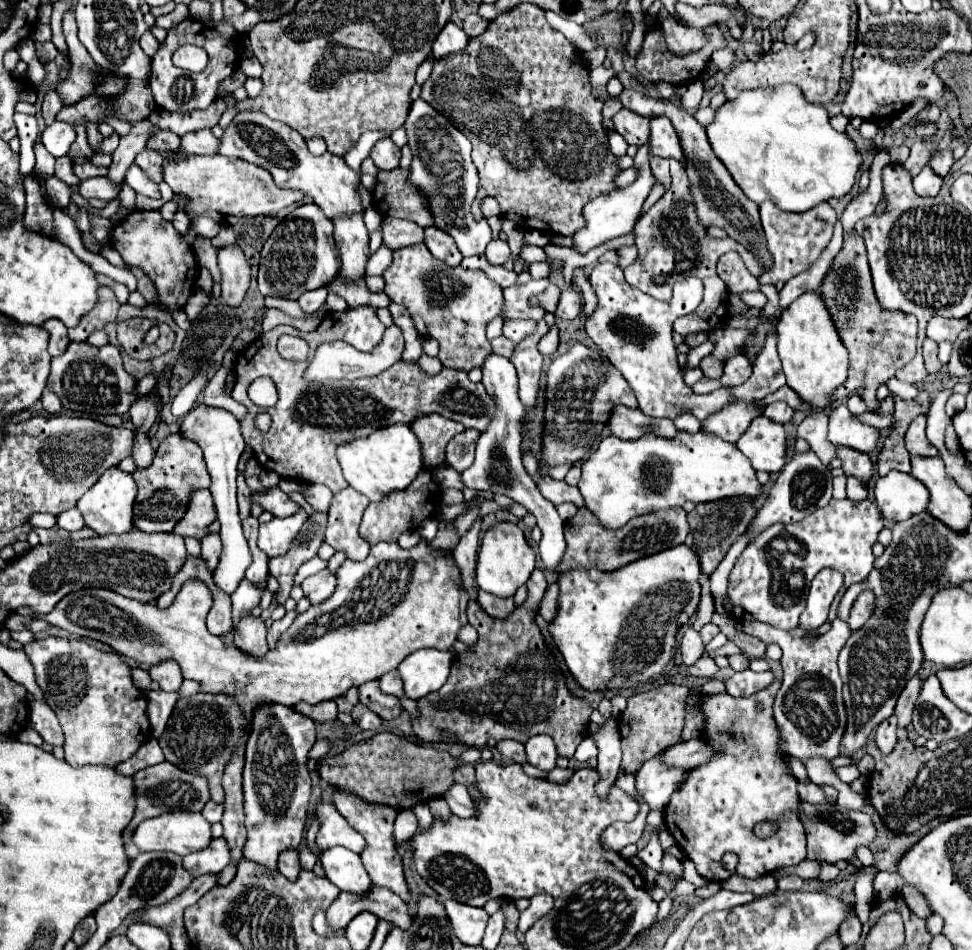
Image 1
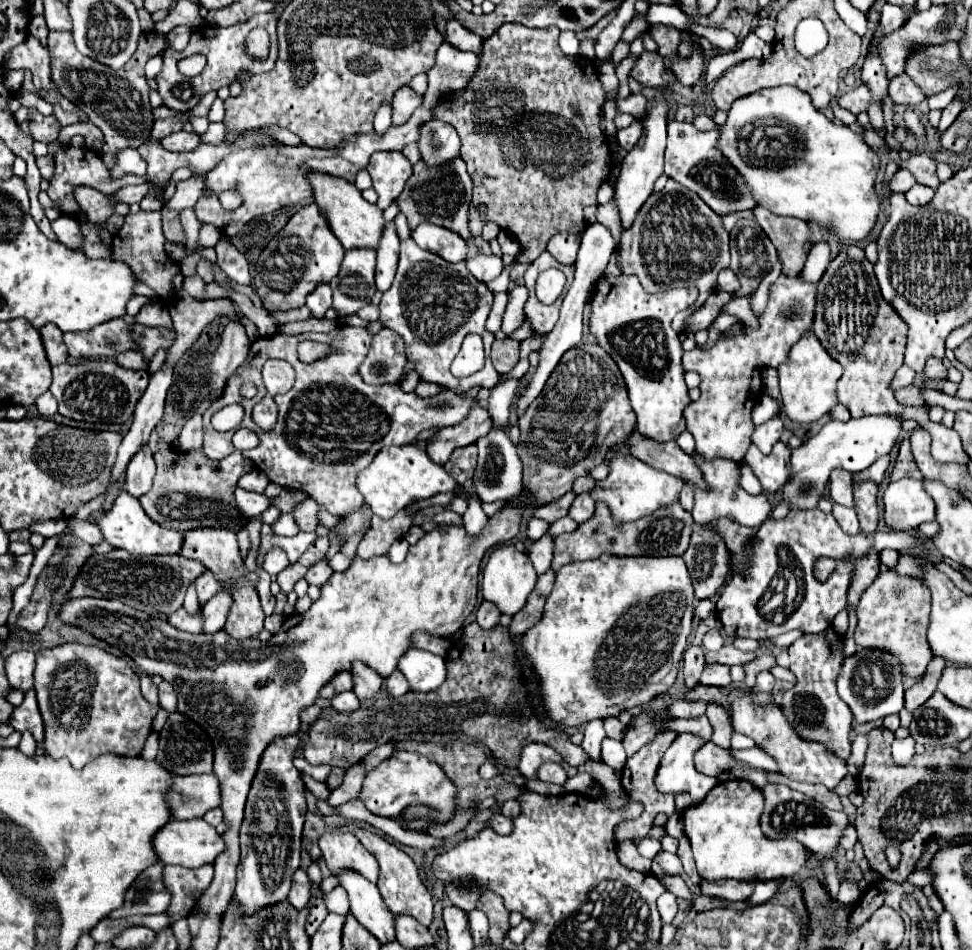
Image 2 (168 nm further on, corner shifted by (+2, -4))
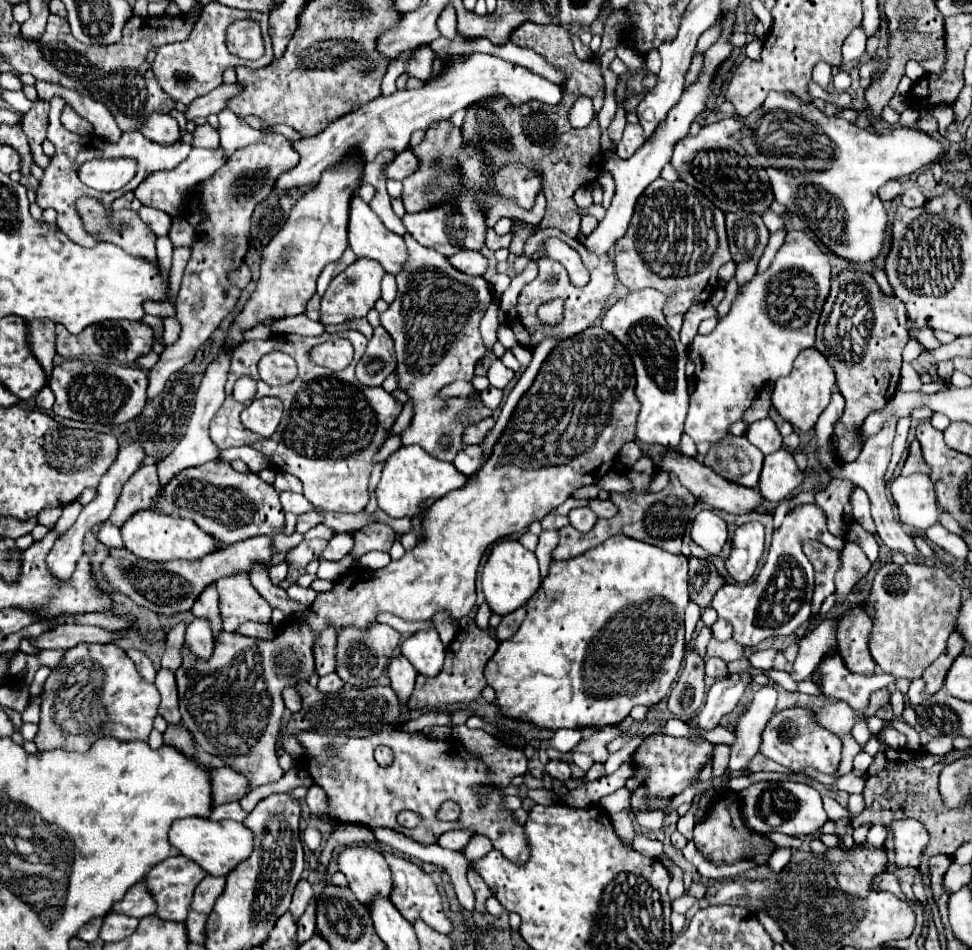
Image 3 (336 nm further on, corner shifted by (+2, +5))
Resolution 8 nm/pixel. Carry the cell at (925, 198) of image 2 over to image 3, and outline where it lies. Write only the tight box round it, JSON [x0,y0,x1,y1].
[900,188,926,208]

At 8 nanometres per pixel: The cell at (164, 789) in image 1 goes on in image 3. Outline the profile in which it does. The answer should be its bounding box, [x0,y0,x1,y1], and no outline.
[212,768,248,804]

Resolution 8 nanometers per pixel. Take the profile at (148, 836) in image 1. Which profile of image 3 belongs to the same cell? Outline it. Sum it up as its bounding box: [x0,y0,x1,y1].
[170,818,254,876]

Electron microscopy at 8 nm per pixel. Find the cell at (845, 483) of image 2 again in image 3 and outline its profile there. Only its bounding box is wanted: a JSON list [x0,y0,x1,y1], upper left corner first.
[850,488,876,534]

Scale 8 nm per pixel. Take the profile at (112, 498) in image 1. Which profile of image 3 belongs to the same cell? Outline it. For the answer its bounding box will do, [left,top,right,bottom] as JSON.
[120,510,226,562]

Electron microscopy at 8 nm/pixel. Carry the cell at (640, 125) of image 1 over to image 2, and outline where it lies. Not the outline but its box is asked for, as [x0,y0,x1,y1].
[616,121,642,151]

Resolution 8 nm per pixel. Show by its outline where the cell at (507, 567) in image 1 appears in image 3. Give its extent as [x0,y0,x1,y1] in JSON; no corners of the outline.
[482,540,542,616]

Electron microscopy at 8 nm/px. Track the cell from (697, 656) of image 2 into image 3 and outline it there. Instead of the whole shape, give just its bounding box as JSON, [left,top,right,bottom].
[668,650,704,722]

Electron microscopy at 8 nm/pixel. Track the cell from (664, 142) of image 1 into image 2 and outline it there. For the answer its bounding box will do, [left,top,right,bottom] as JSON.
[666,121,756,213]

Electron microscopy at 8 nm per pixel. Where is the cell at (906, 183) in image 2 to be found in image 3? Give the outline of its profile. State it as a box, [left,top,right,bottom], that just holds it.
[878,180,902,202]

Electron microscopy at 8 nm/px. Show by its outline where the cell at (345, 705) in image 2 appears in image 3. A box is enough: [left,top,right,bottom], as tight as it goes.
[318,672,344,692]

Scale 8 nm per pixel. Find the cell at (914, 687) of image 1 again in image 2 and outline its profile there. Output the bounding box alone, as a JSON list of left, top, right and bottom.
[904,657,944,711]

